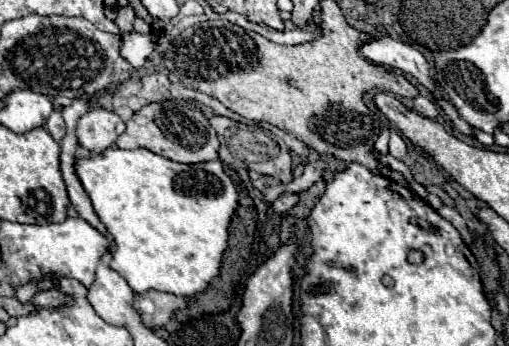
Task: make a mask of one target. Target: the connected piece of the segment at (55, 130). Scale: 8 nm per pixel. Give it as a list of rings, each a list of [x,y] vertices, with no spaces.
[[[57,110],[51,112],[51,116],[49,116],[49,120],[47,120],[47,130],[49,130],[49,134],[51,134],[57,142],[61,142],[63,134],[65,134],[65,122],[63,122],[63,118],[61,118],[61,112],[57,112]]]

